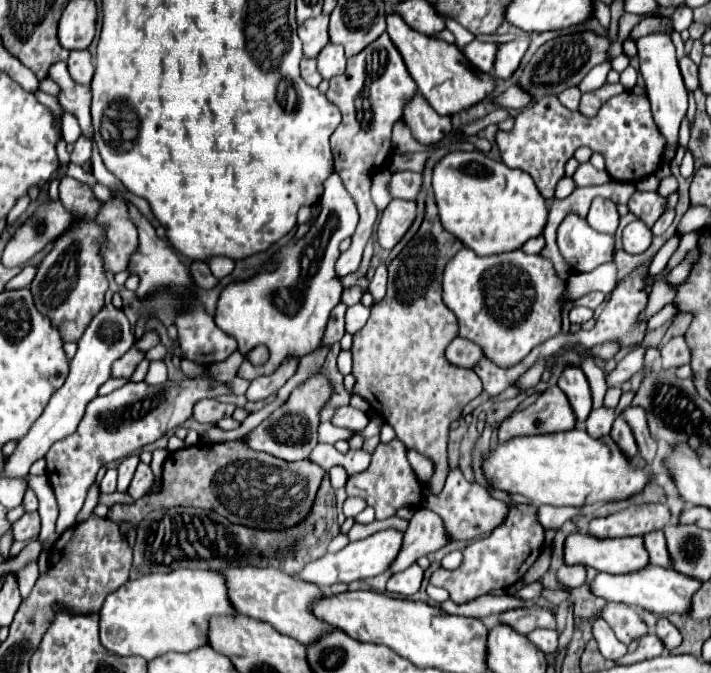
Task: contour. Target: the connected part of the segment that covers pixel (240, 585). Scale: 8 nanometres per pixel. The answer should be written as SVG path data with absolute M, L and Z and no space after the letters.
M244 566L244 568L220 570L220 572L226 576L228 594L240 614L256 618L260 622L268 622L282 634L288 634L306 646L310 642L318 642L322 636L336 630L334 626L322 622L320 618L316 618L312 614L312 606L320 598L324 598L324 592L316 584L298 580L294 576L288 576L288 574L284 574L280 570L272 570L272 568Z

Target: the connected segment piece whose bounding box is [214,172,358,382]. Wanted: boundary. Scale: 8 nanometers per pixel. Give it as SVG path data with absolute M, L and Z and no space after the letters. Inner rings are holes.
M336 172L324 182L320 202L322 212L306 236L290 238L288 244L270 256L266 264L276 264L274 270L266 266L256 276L236 280L220 292L214 314L216 326L238 342L238 350L244 356L258 344L266 344L270 350L270 358L262 366L254 366L244 358L238 376L248 382L274 374L288 358L302 358L314 352L322 344L332 308L340 302L344 288L334 272L334 264L340 256L340 242L350 238L356 230L358 210Z

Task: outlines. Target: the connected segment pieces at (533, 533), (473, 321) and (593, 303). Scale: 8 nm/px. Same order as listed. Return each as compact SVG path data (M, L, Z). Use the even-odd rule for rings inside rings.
M512 504L508 506L506 520L496 526L490 536L476 540L464 548L464 562L460 568L446 570L440 566L430 576L430 584L446 588L450 592L450 600L456 604L464 604L492 590L506 590L516 584L524 576L524 572L538 560L542 544L536 546L534 542L544 542L542 538L544 528L538 522L538 508L532 504Z
M464 246L446 264L442 290L444 304L460 322L458 336L482 346L486 358L502 368L518 364L532 348L560 334L558 300L564 292L564 280L558 280L552 264L540 256L512 250L482 258Z
M590 292L590 294L582 296L582 298L578 298L578 300L574 302L574 306L586 306L586 308L596 310L602 302L604 302L604 294L602 294L602 292Z

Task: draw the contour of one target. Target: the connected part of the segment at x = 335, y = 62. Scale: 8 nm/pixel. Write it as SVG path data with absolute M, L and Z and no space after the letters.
M326 44L322 48L322 52L318 54L318 72L322 74L324 80L330 80L338 74L344 72L346 68L346 56L344 56L344 48L336 46L336 44Z

